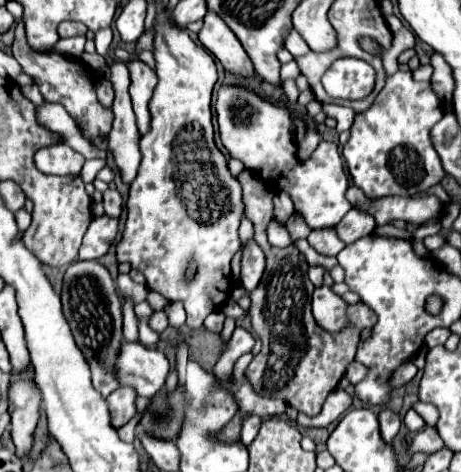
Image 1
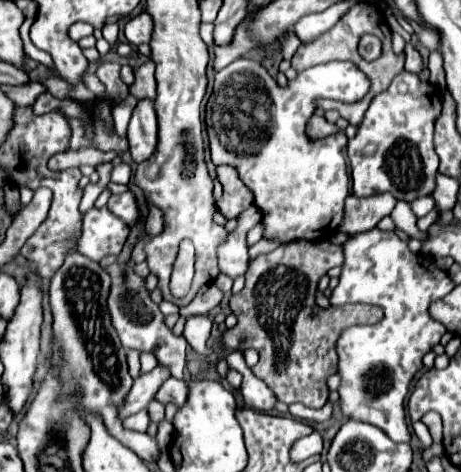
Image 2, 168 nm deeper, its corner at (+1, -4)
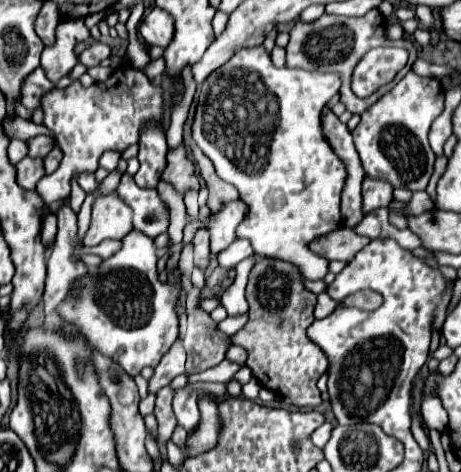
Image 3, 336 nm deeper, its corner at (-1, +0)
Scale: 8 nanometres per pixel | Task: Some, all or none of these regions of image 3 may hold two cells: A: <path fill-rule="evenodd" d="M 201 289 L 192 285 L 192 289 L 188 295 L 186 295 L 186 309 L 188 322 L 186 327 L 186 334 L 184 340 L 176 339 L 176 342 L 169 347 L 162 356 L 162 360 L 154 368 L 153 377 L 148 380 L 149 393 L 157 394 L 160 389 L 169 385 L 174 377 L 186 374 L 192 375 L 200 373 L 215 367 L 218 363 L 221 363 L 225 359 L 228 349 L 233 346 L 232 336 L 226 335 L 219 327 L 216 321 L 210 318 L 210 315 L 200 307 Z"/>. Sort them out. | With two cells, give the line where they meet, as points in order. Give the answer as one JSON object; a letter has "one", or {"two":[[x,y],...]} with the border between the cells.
{"A":{"two":[[183,341],[182,345],[186,353],[185,373]]}}

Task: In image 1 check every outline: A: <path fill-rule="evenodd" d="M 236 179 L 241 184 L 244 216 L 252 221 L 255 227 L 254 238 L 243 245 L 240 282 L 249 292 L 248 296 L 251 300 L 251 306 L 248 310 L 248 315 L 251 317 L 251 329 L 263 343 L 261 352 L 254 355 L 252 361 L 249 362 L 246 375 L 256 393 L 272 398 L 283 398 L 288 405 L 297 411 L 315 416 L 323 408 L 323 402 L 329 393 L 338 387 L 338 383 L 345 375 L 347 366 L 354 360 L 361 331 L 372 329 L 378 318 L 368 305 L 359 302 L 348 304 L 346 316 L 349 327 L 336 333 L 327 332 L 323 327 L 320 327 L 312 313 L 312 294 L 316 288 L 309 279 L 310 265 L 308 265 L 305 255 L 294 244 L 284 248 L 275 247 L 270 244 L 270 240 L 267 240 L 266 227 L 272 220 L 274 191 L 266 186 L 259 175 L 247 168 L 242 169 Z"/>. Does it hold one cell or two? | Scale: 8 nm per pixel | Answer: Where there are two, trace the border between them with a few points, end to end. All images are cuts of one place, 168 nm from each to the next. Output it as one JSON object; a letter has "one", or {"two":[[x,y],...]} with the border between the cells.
{"A":{"two":[[254,238],[254,241],[262,250],[265,263],[258,283],[250,292]]}}

